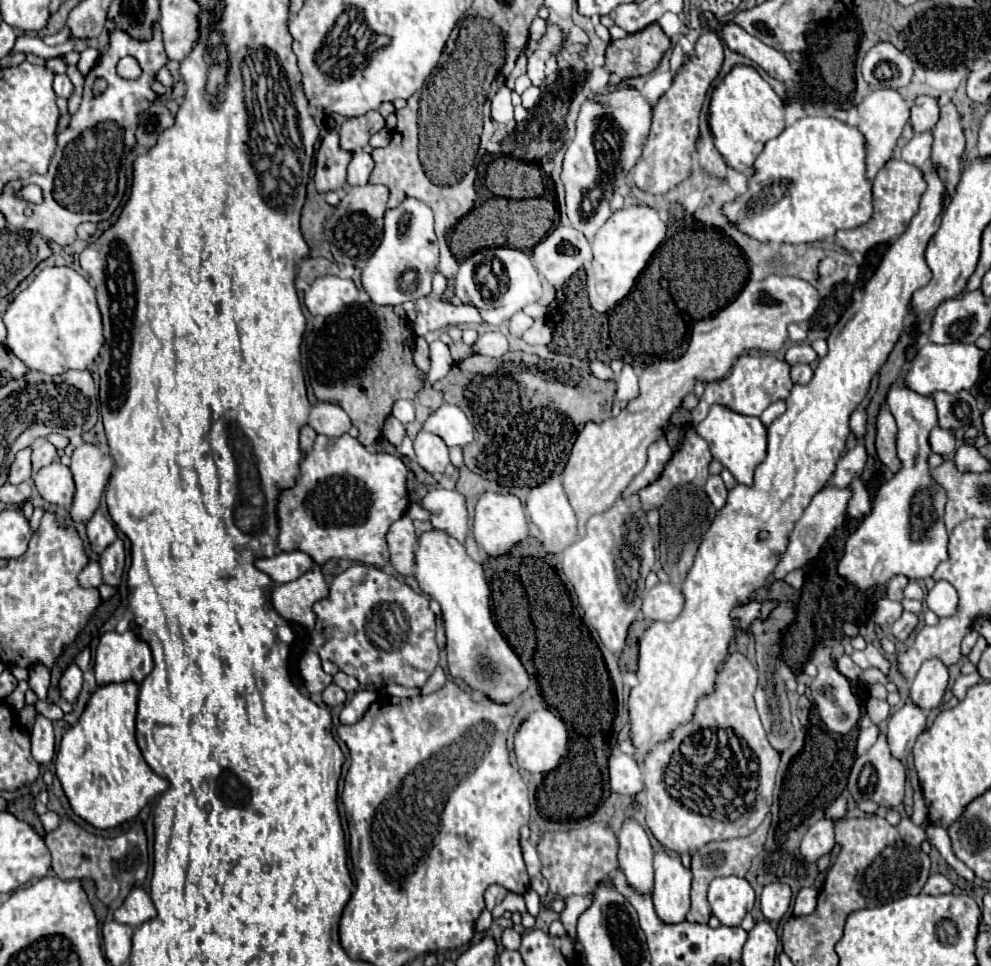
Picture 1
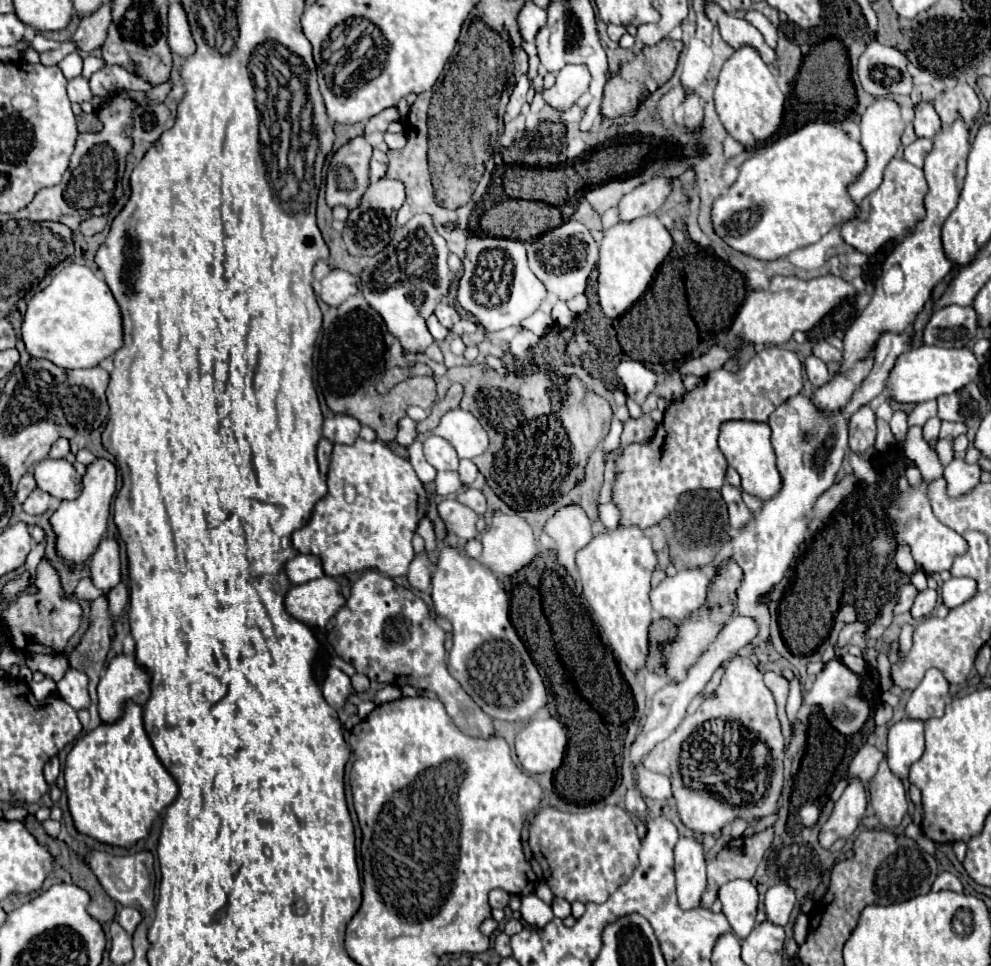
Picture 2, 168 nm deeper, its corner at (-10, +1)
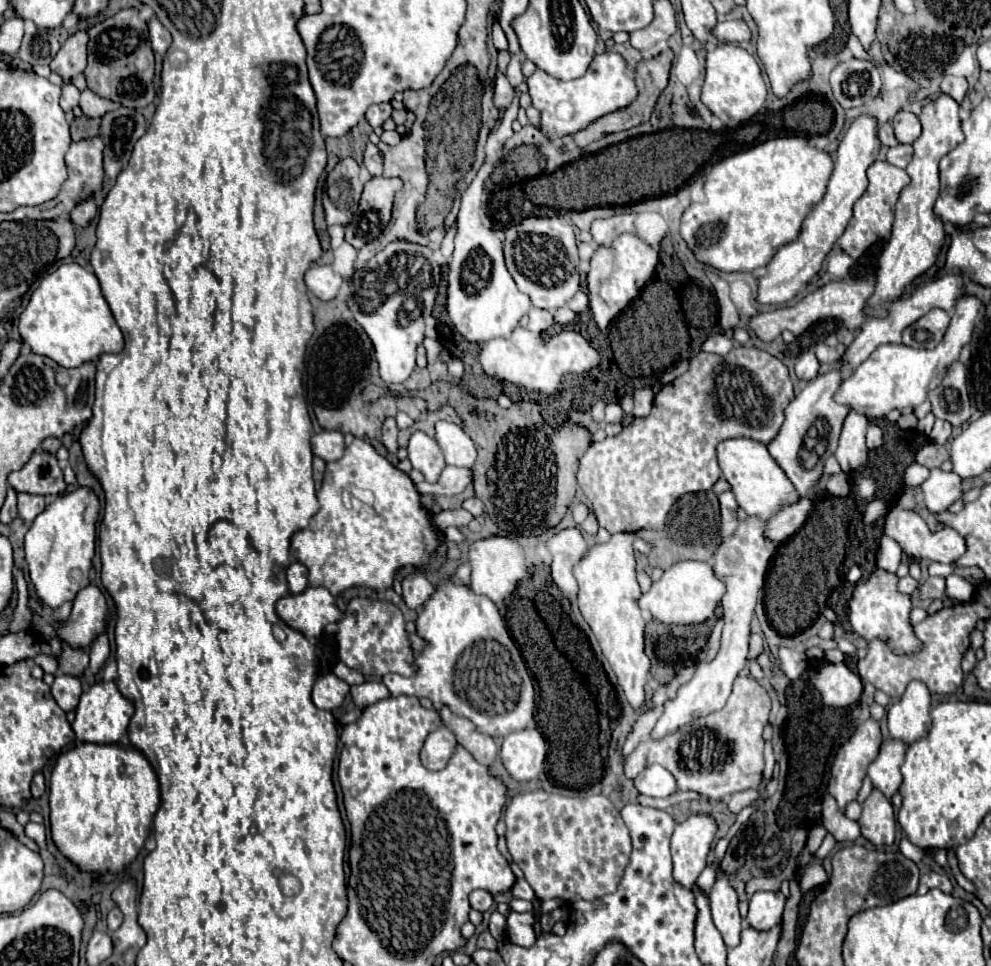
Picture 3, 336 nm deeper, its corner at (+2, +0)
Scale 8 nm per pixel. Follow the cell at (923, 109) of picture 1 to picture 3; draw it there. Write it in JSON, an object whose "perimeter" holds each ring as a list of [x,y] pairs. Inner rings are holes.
{"perimeter":[[[900,109],[894,115],[894,133],[900,143],[914,143],[920,137],[920,131],[920,119],[912,111]]]}

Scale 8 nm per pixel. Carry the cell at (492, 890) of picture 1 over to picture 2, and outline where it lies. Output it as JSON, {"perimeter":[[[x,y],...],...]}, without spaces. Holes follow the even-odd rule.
{"perimeter":[[[500,888],[490,892],[490,906],[492,908],[504,908],[504,906],[508,906],[508,900],[510,900],[510,894]]]}

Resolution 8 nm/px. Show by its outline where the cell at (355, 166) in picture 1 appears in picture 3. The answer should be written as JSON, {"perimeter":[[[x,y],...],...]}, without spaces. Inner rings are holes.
{"perimeter":[[[368,143],[366,151],[364,151],[364,167],[368,169],[368,173],[372,177],[382,175],[382,155],[380,155],[378,147],[372,145],[372,143]]]}

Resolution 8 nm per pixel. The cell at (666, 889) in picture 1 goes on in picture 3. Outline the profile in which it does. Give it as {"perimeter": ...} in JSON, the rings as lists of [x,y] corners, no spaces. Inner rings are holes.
{"perimeter":[[[692,815],[684,823],[676,825],[670,851],[674,861],[674,879],[684,889],[692,889],[694,881],[706,867],[706,855],[710,851],[716,825],[706,815]]]}

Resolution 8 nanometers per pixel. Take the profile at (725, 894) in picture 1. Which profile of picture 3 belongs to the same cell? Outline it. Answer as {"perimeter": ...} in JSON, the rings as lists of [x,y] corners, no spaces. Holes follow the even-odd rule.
{"perimeter":[[[724,873],[714,883],[712,919],[716,929],[722,933],[726,947],[736,947],[740,943],[742,918],[738,913],[738,895],[736,895],[736,889],[730,885],[728,873]]]}

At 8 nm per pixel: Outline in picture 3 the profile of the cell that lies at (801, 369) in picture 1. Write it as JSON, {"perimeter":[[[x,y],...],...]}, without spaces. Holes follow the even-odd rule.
{"perimeter":[[[804,351],[798,361],[796,361],[796,377],[798,379],[804,379],[804,381],[810,381],[818,375],[818,361],[816,361],[816,355],[812,351]]]}

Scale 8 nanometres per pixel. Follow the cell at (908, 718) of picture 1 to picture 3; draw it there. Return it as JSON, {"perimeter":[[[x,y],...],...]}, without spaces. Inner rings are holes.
{"perimeter":[[[884,739],[878,751],[878,757],[868,767],[868,777],[872,779],[872,785],[878,787],[888,799],[898,791],[902,783],[900,765],[904,763],[906,755],[906,743],[900,739]]]}

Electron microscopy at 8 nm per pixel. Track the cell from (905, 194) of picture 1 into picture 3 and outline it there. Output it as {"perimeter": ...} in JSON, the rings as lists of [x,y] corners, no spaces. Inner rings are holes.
{"perimeter":[[[874,161],[868,169],[868,181],[870,181],[870,185],[868,185],[866,193],[854,203],[854,215],[852,215],[850,223],[846,225],[846,231],[836,241],[838,247],[844,253],[848,253],[852,259],[858,259],[876,241],[890,237],[896,201],[898,201],[900,191],[910,183],[910,175],[904,169],[894,167],[886,161]]]}

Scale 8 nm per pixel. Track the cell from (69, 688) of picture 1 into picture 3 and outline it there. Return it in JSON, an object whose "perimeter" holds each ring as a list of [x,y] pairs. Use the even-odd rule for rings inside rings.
{"perimeter":[[[58,673],[54,677],[54,683],[52,683],[52,697],[56,699],[56,703],[64,709],[64,711],[74,711],[78,701],[80,701],[80,695],[82,695],[82,685],[76,677],[72,675],[66,675],[66,673]]]}

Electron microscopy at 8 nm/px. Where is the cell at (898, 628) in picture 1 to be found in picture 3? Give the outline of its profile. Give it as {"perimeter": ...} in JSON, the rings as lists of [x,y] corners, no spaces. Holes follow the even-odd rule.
{"perimeter":[[[928,577],[920,587],[918,587],[920,599],[942,599],[944,597],[944,577]]]}

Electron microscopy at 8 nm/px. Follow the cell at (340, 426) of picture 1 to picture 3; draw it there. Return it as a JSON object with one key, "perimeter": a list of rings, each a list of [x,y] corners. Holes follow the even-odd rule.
{"perimeter":[[[320,431],[312,435],[312,451],[324,461],[336,461],[344,453],[344,435],[340,431]]]}

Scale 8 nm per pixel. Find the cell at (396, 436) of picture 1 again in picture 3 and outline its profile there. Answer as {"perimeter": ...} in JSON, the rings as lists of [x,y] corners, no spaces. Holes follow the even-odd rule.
{"perimeter":[[[388,417],[388,419],[384,421],[384,427],[382,427],[382,443],[384,443],[384,447],[386,447],[390,453],[396,453],[396,449],[398,449],[396,435],[398,435],[396,419],[394,419],[394,417]]]}

